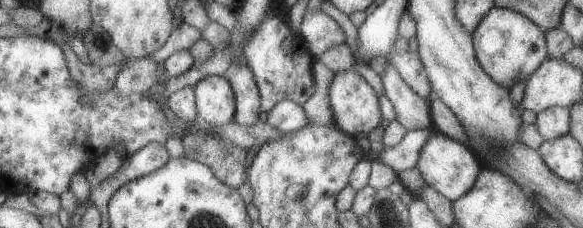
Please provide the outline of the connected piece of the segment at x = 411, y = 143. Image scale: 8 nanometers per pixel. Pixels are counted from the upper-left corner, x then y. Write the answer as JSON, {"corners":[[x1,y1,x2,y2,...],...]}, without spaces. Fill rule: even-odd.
{"corners":[[406,130,405,135,401,137,401,141,393,147,385,147,376,153,370,148,365,150,359,148,359,157,366,159,368,162,382,163,390,167,397,174,411,167,415,167,417,157,421,147,427,143,429,139,429,130]]}

